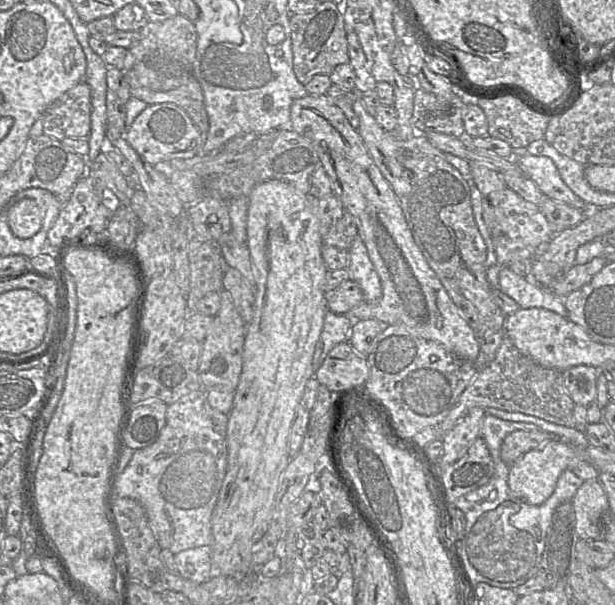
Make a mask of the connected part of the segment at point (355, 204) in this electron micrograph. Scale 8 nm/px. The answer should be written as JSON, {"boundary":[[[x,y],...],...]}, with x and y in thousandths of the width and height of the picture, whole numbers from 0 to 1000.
{"boundary":[[[499,155],[496,160],[481,164],[473,175],[473,198],[470,203],[470,212],[480,217],[481,220],[501,228],[507,238],[511,240],[517,258],[519,258],[519,269],[527,276],[530,286],[533,288],[538,302],[540,302],[540,314],[541,321],[548,322],[553,331],[556,332],[556,337],[561,344],[561,347],[574,357],[580,364],[582,380],[584,380],[584,393],[592,400],[595,405],[598,421],[608,436],[611,448],[618,458],[618,464],[621,469],[621,493],[615,501],[600,501],[598,498],[592,496],[589,501],[585,501],[582,506],[564,516],[563,519],[550,519],[550,521],[566,521],[572,527],[600,527],[608,526],[620,532],[623,532],[628,537],[650,537],[662,542],[667,549],[672,552],[683,555],[689,560],[706,564],[709,567],[714,567],[715,570],[727,575],[730,580],[738,583],[740,587],[754,592],[761,597],[771,598],[772,593],[777,590],[780,577],[782,577],[782,567],[780,562],[776,559],[771,545],[763,537],[763,534],[758,531],[758,527],[750,521],[746,516],[743,506],[737,499],[735,493],[732,491],[728,481],[725,479],[724,473],[720,471],[715,458],[696,440],[691,428],[688,426],[680,407],[676,405],[672,390],[667,385],[667,380],[663,377],[662,364],[659,359],[659,352],[655,347],[655,342],[652,339],[652,324],[644,319],[644,316],[639,312],[636,304],[624,294],[621,286],[618,284],[616,278],[611,274],[607,261],[603,260],[584,217],[580,212],[577,212],[569,197],[563,192],[559,183],[546,174],[541,164],[538,164],[532,155],[525,157],[502,157]]]}

